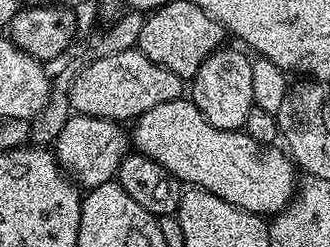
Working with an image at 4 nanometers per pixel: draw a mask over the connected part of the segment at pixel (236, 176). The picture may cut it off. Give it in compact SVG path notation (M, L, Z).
M179 98L168 102L159 102L133 121L132 144L139 152L143 152L148 158L160 162L164 170L168 170L183 185L204 188L207 192L224 198L232 206L242 208L245 212L261 214L270 218L282 211L291 200L296 191L296 165L289 155L281 147L263 146L257 144L245 131L225 132L219 128L213 128L200 114L200 110L189 98Z

